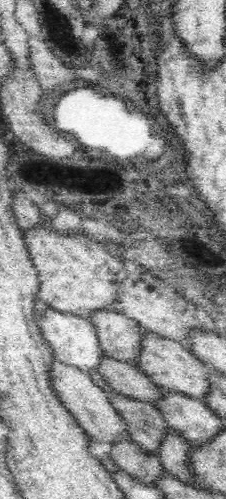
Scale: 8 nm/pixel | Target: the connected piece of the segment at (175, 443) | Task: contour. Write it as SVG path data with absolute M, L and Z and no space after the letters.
M167 428L159 439L157 451L154 452L161 462L163 471L187 483L191 482L191 472L189 472L189 466L185 464L189 447L191 447L190 442L172 428Z

